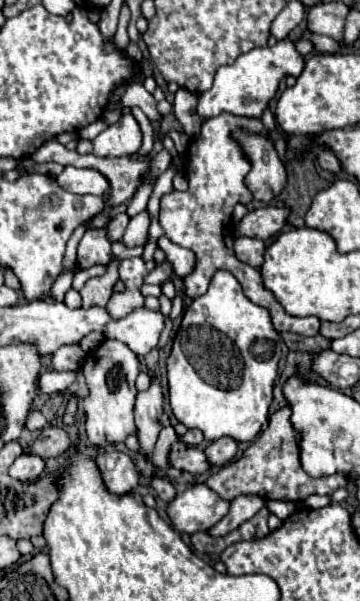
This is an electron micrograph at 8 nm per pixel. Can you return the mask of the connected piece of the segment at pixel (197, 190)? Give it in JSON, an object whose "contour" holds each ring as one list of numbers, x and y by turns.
{"contour":[[220,114,214,118,204,120,200,136,196,136,188,150,186,150,186,178,190,182,186,192,170,192,160,200,160,226,164,228,166,238,182,248,190,248,196,252,196,266,190,276,184,278,184,292,190,298,198,298,206,294,208,282,212,280,214,272,228,270,236,276,242,284,244,294,258,306,264,306,270,316,272,324,278,332,296,332,302,336,316,336,320,330,320,320,316,316,290,316,274,298,274,294,262,284,260,270,244,264,236,258,232,242,232,210,236,204,248,206,252,202,252,194,244,184,246,174,250,172,252,164,246,158,240,140,232,136,234,130,244,130,248,134,260,134,264,130,258,118,242,118,234,114]]}

